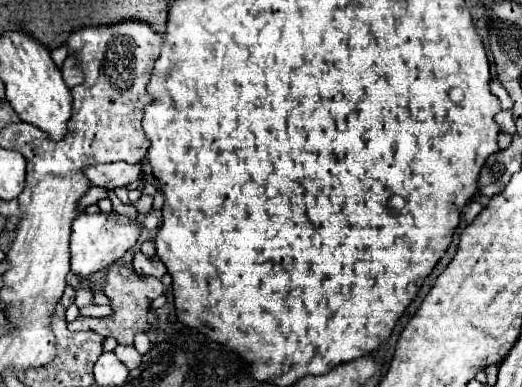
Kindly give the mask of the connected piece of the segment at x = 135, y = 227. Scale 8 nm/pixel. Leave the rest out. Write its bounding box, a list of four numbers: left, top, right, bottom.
[70,212,142,276]

